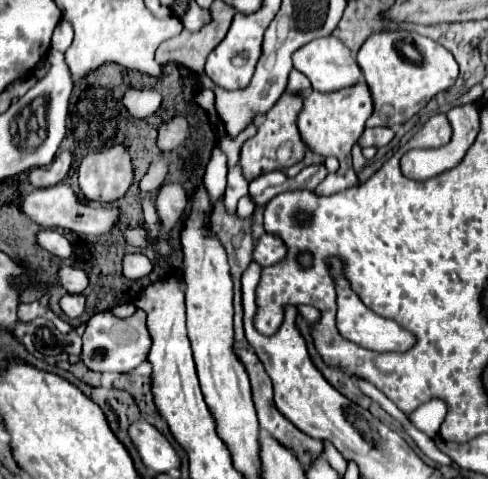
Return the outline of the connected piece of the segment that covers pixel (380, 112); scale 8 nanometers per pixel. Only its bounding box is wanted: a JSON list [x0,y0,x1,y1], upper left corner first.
[356,32,458,128]

